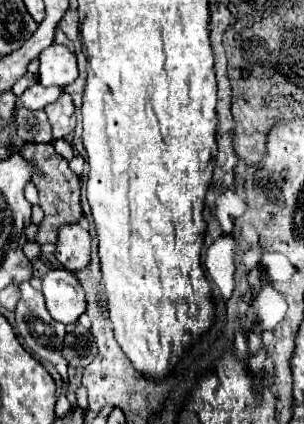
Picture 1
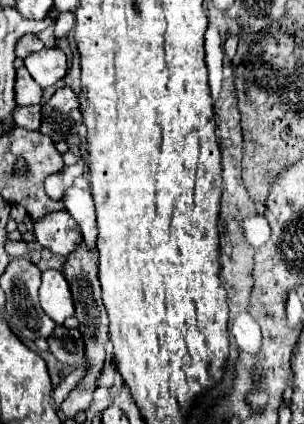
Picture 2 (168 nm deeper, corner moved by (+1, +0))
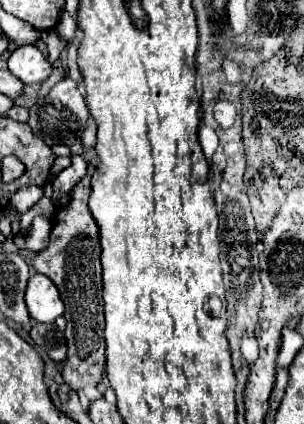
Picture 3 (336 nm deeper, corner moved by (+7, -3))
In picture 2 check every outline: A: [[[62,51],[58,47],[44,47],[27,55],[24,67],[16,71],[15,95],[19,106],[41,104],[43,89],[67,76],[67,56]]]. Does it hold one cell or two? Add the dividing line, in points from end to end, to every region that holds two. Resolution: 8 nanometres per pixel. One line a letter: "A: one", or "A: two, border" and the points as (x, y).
A: two, border (24, 66), (29, 75), (42, 89)

